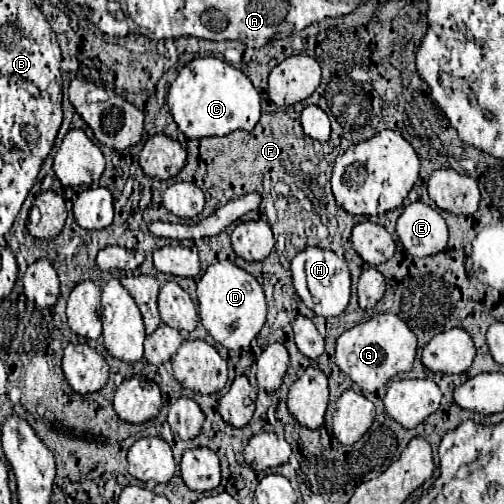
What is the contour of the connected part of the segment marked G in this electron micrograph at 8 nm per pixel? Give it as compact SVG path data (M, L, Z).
M384 312L378 314L354 328L342 332L336 342L336 364L338 368L352 378L364 392L376 392L390 378L402 372L410 372L416 356L416 334L408 328L404 320L396 314Z

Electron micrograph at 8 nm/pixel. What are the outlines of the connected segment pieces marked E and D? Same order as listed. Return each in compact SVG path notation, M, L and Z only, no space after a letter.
M412 202L398 218L396 234L412 256L432 256L446 248L448 228L444 218L424 202Z
M230 260L214 262L198 280L198 314L208 334L228 350L246 348L266 322L266 300L262 286L252 274Z

